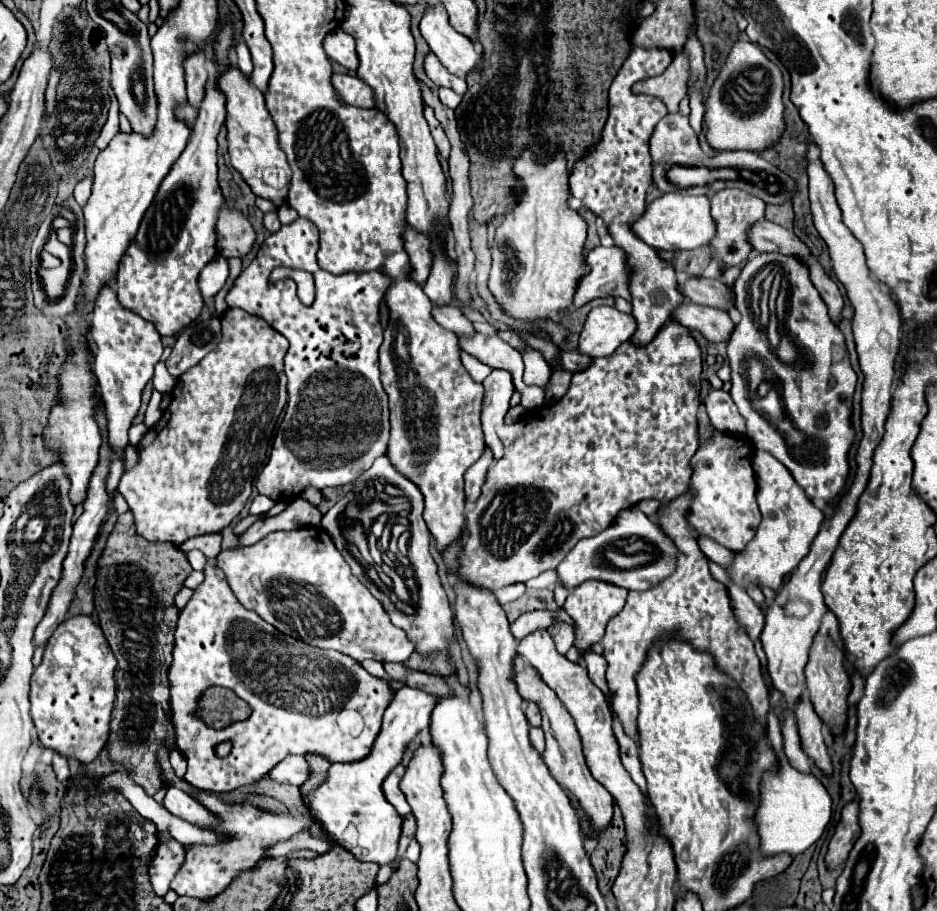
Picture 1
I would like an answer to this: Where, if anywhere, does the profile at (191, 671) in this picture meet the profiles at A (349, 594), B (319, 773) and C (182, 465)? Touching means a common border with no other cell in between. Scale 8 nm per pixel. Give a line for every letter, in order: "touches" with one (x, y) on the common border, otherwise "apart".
A: touches (273, 625)
B: touches (320, 757)
C: touches (199, 536)

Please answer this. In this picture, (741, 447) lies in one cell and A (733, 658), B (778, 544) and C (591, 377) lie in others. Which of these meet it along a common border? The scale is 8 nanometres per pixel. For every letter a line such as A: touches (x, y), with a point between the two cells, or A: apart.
A: touches (687, 513)
B: touches (756, 503)
C: touches (691, 466)

